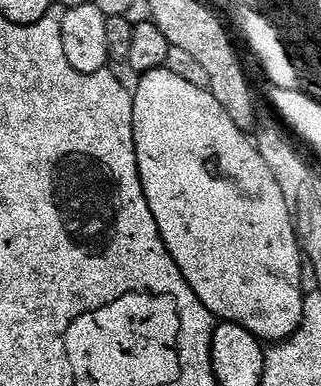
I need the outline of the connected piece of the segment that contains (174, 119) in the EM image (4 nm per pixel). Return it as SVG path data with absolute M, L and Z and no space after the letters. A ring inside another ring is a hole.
M160 68L157 70L148 70L142 75L143 78L139 82L139 87L134 87L133 97L135 100L135 155L137 156L137 162L139 164L139 175L143 180L143 191L145 192L147 199L149 200L149 208L153 212L155 217L155 222L159 226L159 232L163 235L163 242L167 245L167 251L173 256L173 260L177 264L177 268L187 277L187 283L193 288L195 295L200 298L204 304L206 304L207 309L211 311L212 315L216 319L226 322L234 322L236 326L244 326L250 332L254 334L256 338L260 340L266 340L273 342L271 344L279 344L284 340L290 339L293 334L295 334L299 325L302 324L302 308L303 308L303 297L305 295L305 287L303 288L303 270L305 274L305 254L301 249L301 241L299 239L299 232L295 229L295 215L293 213L292 203L287 201L285 195L283 195L283 189L281 184L277 180L277 176L273 176L273 172L269 168L269 164L265 162L265 156L261 156L258 146L255 145L252 135L246 134L242 130L240 123L236 119L232 118L230 112L221 105L214 95L211 94L210 89L198 86L195 82L190 82L187 78L182 78L179 74L174 74L171 68Z

